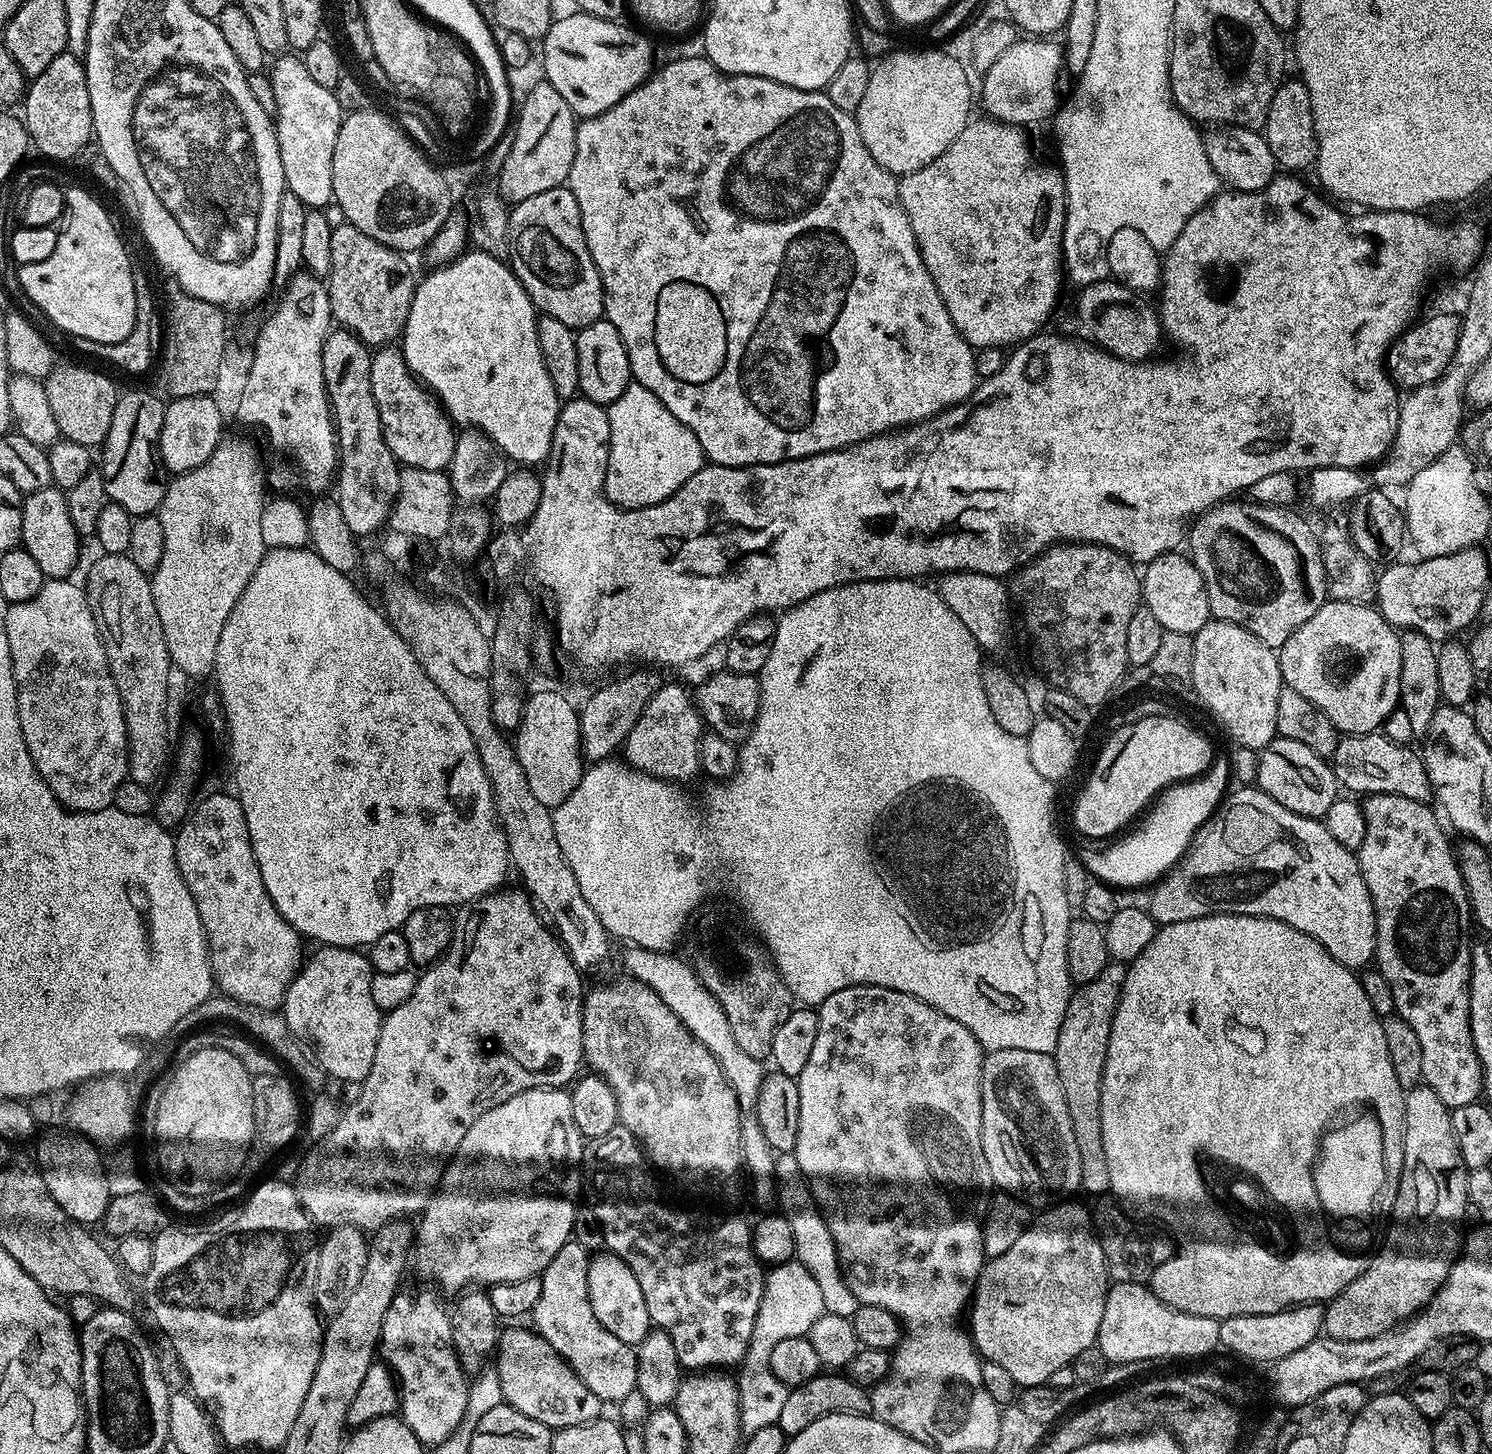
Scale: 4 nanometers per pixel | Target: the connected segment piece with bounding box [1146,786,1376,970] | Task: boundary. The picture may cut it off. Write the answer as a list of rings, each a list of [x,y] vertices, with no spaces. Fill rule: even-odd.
[[[1240,786],[1236,789],[1238,789],[1236,793],[1233,791],[1231,794],[1225,795],[1220,807],[1197,830],[1196,836],[1184,857],[1170,871],[1165,872],[1155,887],[1151,889],[1151,891],[1153,890],[1152,901],[1146,904],[1146,911],[1152,915],[1152,919],[1160,926],[1173,924],[1174,922],[1190,922],[1194,918],[1221,914],[1265,916],[1271,920],[1286,922],[1286,926],[1294,926],[1294,930],[1302,930],[1302,934],[1314,938],[1335,960],[1342,962],[1342,966],[1353,970],[1367,969],[1369,967],[1367,964],[1371,965],[1376,955],[1376,910],[1370,890],[1366,886],[1366,878],[1362,876],[1357,853],[1353,849],[1342,846],[1342,842],[1338,842],[1338,838],[1334,838],[1334,834],[1328,829],[1327,823],[1310,816],[1299,816],[1290,810],[1286,810],[1286,806],[1274,802],[1274,798],[1270,798],[1265,792],[1261,792],[1259,787]]]

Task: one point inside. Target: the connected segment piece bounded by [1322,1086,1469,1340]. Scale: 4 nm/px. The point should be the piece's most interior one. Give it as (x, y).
(1411, 1263)

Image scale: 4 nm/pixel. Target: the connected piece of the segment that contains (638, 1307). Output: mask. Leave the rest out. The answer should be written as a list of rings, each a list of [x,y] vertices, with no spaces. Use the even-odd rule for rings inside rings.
[[[611,1254],[593,1255],[588,1261],[588,1289],[594,1318],[598,1318],[598,1322],[618,1338],[618,1342],[639,1346],[653,1331],[650,1310],[646,1310],[646,1298],[642,1298],[642,1286],[638,1286],[638,1280],[622,1258]]]

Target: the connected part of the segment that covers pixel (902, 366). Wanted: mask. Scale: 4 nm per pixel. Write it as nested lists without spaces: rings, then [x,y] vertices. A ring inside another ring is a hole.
[[[703,55],[684,56],[681,60],[672,60],[665,68],[657,67],[643,84],[639,84],[626,98],[622,98],[610,110],[597,116],[581,119],[576,126],[576,154],[570,168],[566,186],[574,194],[578,202],[578,210],[582,218],[582,230],[586,238],[586,246],[590,246],[590,254],[598,266],[598,274],[604,287],[604,316],[618,330],[622,342],[626,346],[626,354],[630,358],[630,370],[635,383],[646,386],[682,422],[692,431],[694,438],[702,446],[705,457],[713,464],[745,468],[751,464],[777,464],[783,460],[801,460],[807,456],[817,456],[823,452],[838,452],[842,448],[851,448],[864,440],[895,433],[897,430],[916,426],[931,420],[934,416],[960,405],[972,395],[978,383],[976,376],[976,356],[971,344],[965,340],[959,328],[952,321],[952,315],[946,308],[946,302],[930,274],[926,270],[926,262],[922,258],[920,248],[916,245],[914,230],[910,226],[910,218],[900,201],[900,186],[897,177],[888,172],[872,157],[871,150],[862,142],[862,134],[856,125],[856,117],[846,110],[838,110],[834,102],[823,91],[807,92],[794,86],[786,86],[782,82],[774,82],[761,76],[734,76],[721,72],[712,65],[712,61]]]

